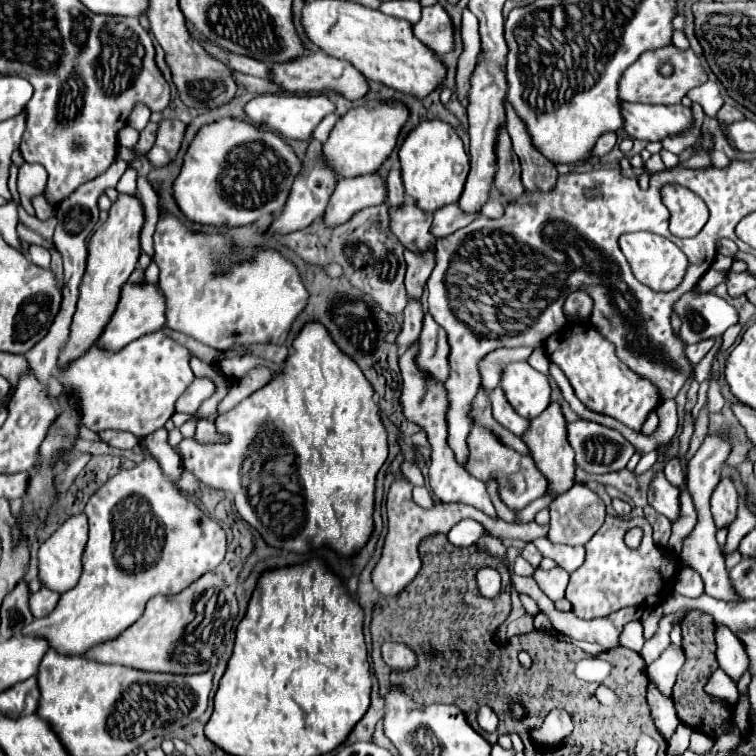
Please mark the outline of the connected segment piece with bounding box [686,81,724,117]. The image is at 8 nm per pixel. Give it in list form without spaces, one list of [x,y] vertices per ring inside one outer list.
[[[714,81],[693,88],[692,91],[688,91],[686,95],[688,95],[694,103],[702,105],[702,109],[704,109],[704,113],[706,113],[708,117],[716,117],[716,113],[718,113],[720,107],[724,105],[724,101],[722,101],[722,97],[720,97],[720,87],[716,85]]]

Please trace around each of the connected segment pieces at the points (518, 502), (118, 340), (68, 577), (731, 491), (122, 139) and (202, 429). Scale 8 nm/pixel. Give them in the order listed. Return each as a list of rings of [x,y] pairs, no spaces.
[[[472,423],[472,429],[470,429],[470,435],[468,435],[466,441],[468,441],[468,457],[466,457],[464,469],[468,473],[472,473],[472,477],[476,477],[482,483],[486,483],[488,479],[496,479],[500,499],[514,513],[522,511],[530,501],[534,501],[534,499],[538,499],[546,493],[548,481],[538,471],[534,459],[526,457],[526,455],[520,455],[518,451],[506,447],[488,427]]]
[[[126,283],[122,289],[122,297],[116,307],[116,313],[112,315],[108,329],[104,329],[98,345],[104,349],[122,349],[142,335],[160,331],[164,325],[166,325],[166,297],[158,289],[158,285],[154,285],[154,283],[138,283],[138,285]]]
[[[78,513],[74,517],[70,517],[38,551],[38,569],[40,569],[40,579],[44,583],[44,587],[48,589],[56,589],[58,593],[64,593],[68,589],[72,589],[80,575],[82,575],[82,553],[88,541],[88,517],[84,513]]]
[[[730,477],[720,479],[720,483],[716,485],[716,489],[712,493],[710,505],[712,505],[712,517],[714,517],[716,529],[724,529],[736,519],[738,491]]]
[[[126,125],[126,127],[120,131],[120,135],[118,135],[118,143],[124,145],[124,147],[134,147],[136,141],[138,141],[138,131],[132,129],[130,125]]]
[[[198,421],[196,423],[196,433],[194,433],[194,441],[198,443],[228,443],[230,437],[222,435],[216,431],[216,425],[210,421]]]

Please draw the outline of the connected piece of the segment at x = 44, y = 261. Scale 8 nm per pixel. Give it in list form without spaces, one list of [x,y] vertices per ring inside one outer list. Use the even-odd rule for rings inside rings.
[[[30,244],[27,251],[27,256],[35,265],[44,269],[50,268],[51,254],[49,249],[41,245]]]

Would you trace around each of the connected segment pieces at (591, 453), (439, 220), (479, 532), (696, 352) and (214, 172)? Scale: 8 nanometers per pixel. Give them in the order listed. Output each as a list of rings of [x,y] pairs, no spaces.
[[[592,421],[566,423],[566,435],[576,453],[576,465],[588,473],[620,471],[634,455],[632,445],[620,433]]]
[[[452,203],[452,205],[446,205],[442,209],[438,209],[434,213],[434,223],[430,227],[430,233],[434,237],[446,237],[446,235],[452,235],[454,231],[470,225],[474,219],[478,217],[478,213],[466,213],[458,207],[458,203]]]
[[[462,519],[458,525],[454,525],[450,529],[448,539],[452,539],[454,545],[464,547],[464,545],[474,545],[476,537],[484,537],[484,535],[492,537],[492,533],[486,531],[484,525],[480,525],[478,521],[474,521],[474,519]]]
[[[706,339],[706,341],[700,341],[700,343],[696,343],[696,345],[688,345],[688,347],[686,347],[686,357],[688,357],[688,361],[690,361],[692,365],[700,363],[700,359],[712,349],[712,345],[714,345],[714,339]]]
[[[218,119],[200,127],[196,137],[192,139],[186,155],[182,171],[174,183],[174,197],[182,213],[200,225],[214,227],[240,227],[258,221],[264,215],[274,215],[284,209],[284,203],[290,195],[292,183],[302,169],[302,161],[296,157],[294,149],[274,131],[266,131],[254,127],[246,121],[238,119]]]

